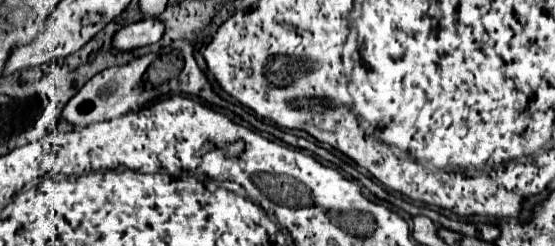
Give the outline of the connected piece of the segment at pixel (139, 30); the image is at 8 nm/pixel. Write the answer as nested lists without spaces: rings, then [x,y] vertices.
[[[144,19],[144,21],[122,27],[114,35],[114,49],[118,49],[118,51],[134,51],[138,47],[158,43],[162,33],[164,33],[164,25],[158,19]]]

